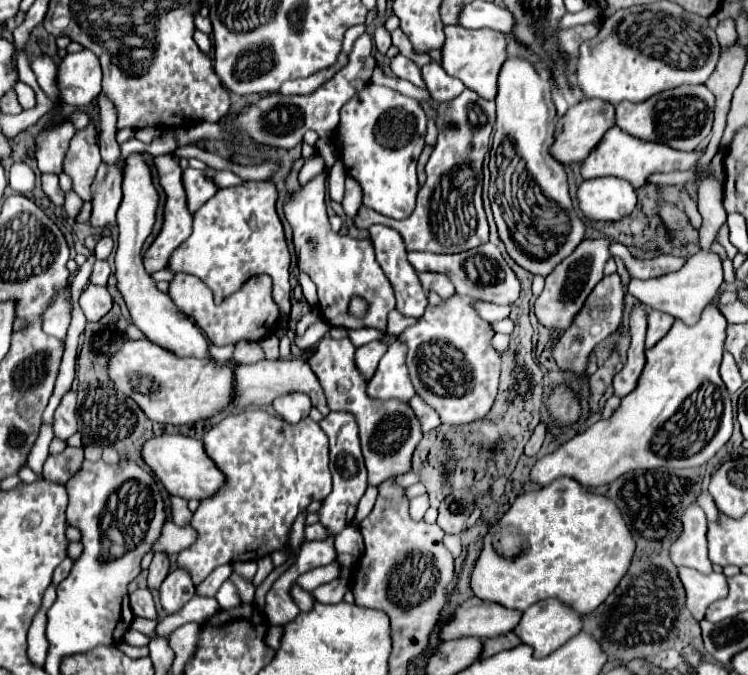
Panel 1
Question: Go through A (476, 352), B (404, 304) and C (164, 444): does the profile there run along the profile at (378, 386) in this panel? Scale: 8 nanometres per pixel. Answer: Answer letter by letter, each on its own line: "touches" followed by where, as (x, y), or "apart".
A: touches (407, 367)
B: apart
C: apart

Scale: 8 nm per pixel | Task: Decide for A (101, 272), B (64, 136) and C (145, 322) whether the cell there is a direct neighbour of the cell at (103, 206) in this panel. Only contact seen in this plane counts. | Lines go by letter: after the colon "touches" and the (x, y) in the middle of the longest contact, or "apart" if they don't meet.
A: apart
B: apart
C: touches (122, 195)

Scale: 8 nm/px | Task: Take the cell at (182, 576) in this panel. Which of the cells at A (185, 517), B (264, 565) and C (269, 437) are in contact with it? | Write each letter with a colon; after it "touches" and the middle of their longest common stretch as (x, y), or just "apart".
A: apart
B: apart
C: touches (189, 574)

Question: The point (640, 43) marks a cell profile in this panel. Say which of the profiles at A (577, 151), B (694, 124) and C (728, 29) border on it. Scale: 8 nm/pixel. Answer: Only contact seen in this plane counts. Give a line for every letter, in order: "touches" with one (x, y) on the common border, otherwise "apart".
A: touches (601, 99)
B: touches (659, 93)
C: touches (717, 37)

